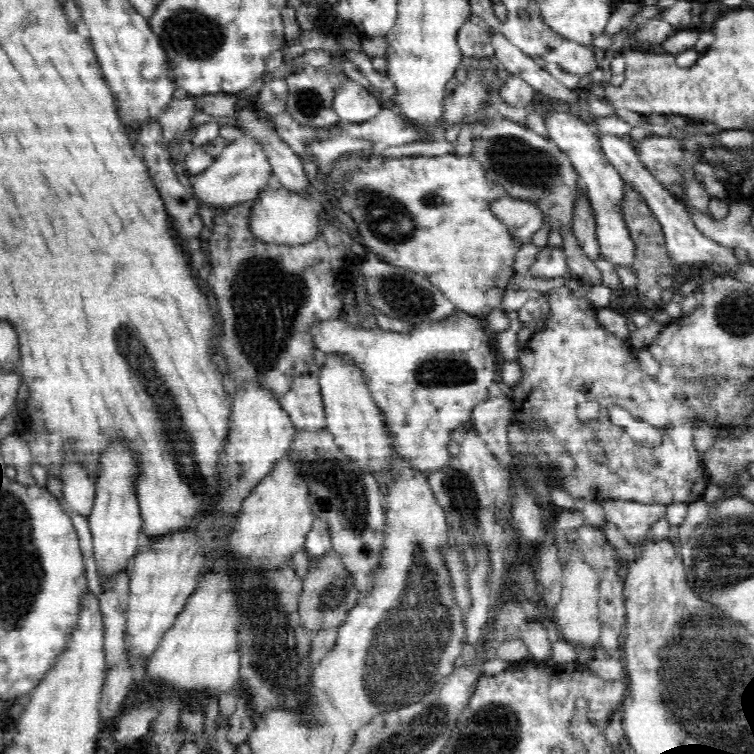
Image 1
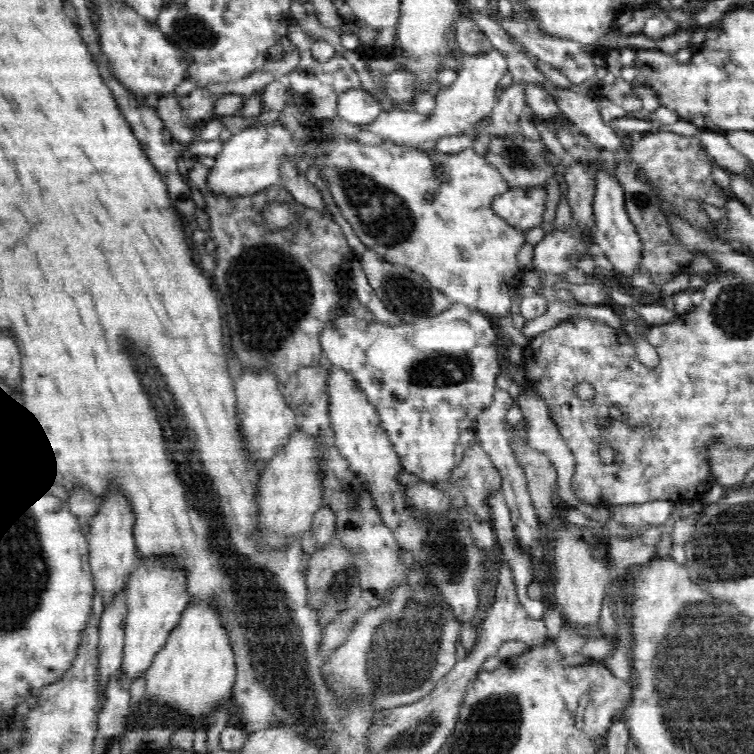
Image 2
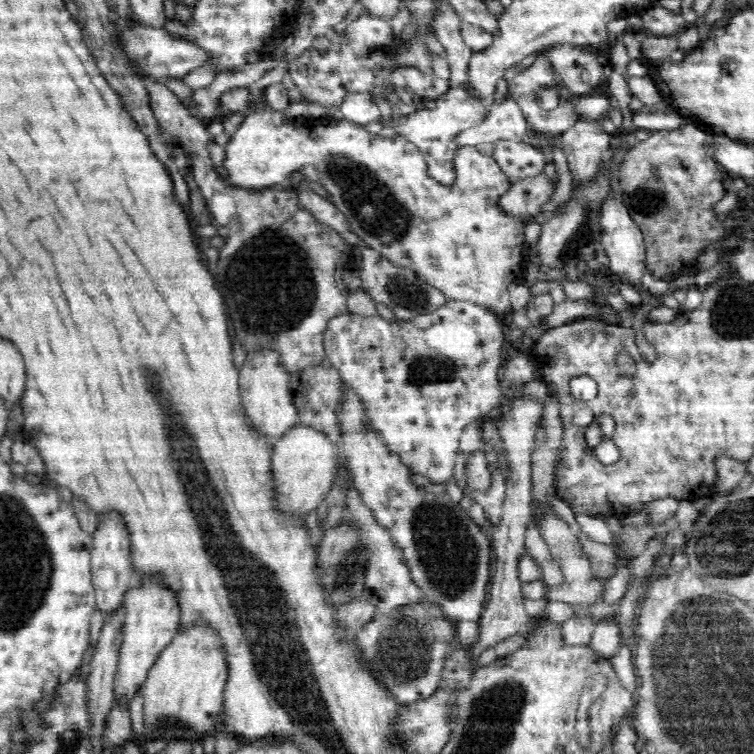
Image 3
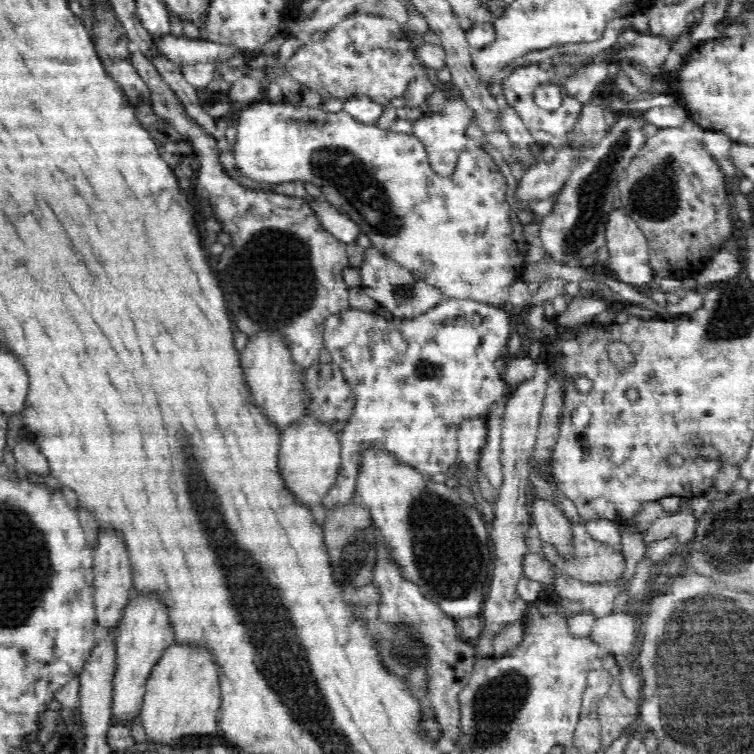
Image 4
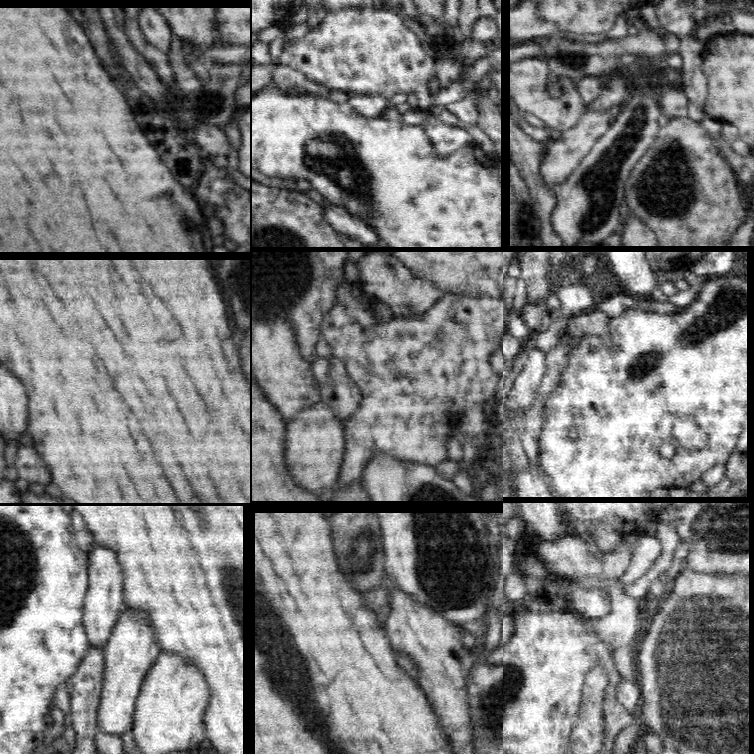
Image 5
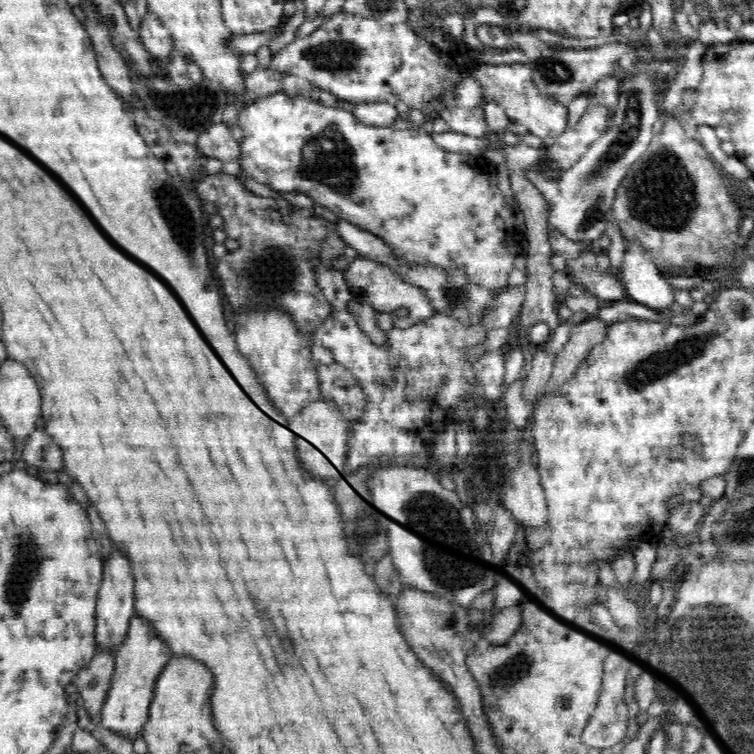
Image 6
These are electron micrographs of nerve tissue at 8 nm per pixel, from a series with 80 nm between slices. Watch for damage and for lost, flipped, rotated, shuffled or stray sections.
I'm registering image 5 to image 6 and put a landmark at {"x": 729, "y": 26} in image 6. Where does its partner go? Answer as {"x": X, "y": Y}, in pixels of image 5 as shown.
{"x": 737, "y": 19}

